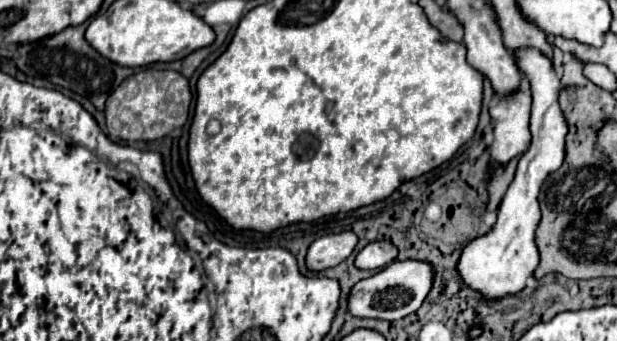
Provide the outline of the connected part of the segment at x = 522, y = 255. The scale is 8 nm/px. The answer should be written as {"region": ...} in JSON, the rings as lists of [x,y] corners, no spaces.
{"region":[[[531,48],[519,50],[517,62],[519,68],[527,74],[533,92],[533,108],[531,108],[531,124],[529,124],[531,144],[523,152],[517,164],[515,178],[501,202],[495,226],[487,234],[471,240],[463,248],[457,262],[457,272],[463,284],[477,290],[487,300],[497,300],[507,294],[517,294],[525,290],[527,280],[535,274],[539,266],[541,258],[533,240],[537,222],[541,218],[537,194],[541,190],[543,178],[547,178],[547,174],[555,172],[563,164],[563,138],[567,134],[567,122],[557,104],[559,74],[553,62],[547,56],[539,54],[539,50],[531,50]]]}

